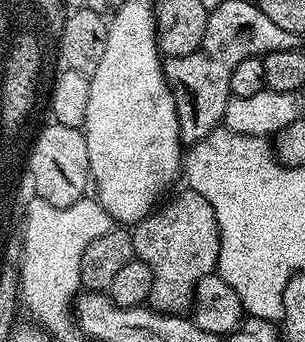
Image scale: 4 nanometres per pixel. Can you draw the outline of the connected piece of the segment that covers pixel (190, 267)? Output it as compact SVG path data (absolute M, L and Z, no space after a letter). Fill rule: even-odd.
M182 189L173 200L162 202L154 211L141 219L132 228L133 254L145 262L153 274L148 302L152 310L162 313L185 313L190 310L193 302L193 288L205 275L216 272L219 257L219 229L215 221L215 209L207 205L207 197L199 197L199 193Z

